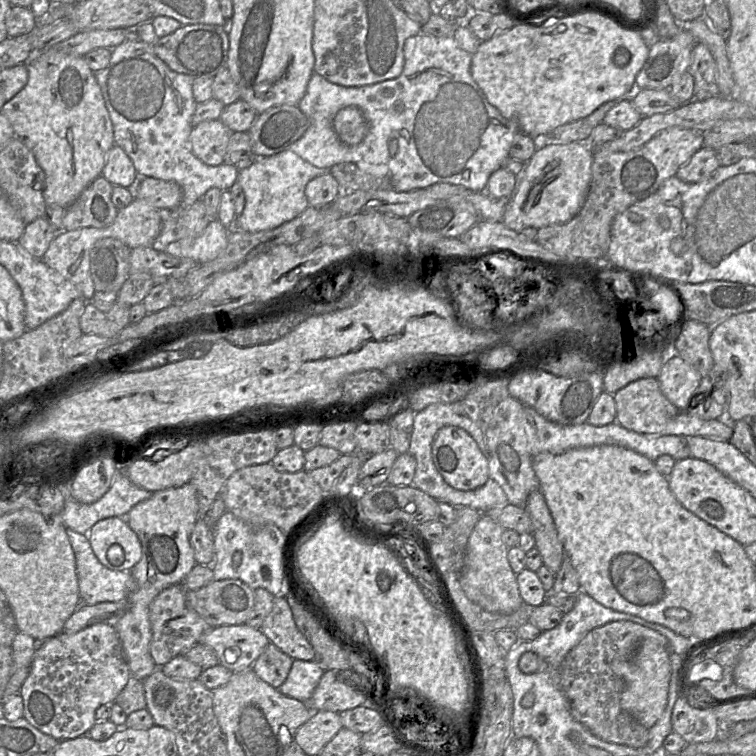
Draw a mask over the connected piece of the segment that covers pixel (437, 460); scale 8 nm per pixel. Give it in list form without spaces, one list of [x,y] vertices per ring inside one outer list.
[[[444,426],[438,430],[432,443],[432,459],[446,483],[457,490],[476,490],[490,478],[487,458],[474,438],[466,430],[457,426]]]

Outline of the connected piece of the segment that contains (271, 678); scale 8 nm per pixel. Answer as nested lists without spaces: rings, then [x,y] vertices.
[[[269,643],[250,669],[260,679],[278,689],[285,682],[293,661],[294,659],[282,652],[273,643]]]

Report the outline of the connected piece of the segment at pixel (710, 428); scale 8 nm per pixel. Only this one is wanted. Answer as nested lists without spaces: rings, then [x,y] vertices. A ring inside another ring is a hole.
[[[655,377],[642,378],[633,381],[614,395],[616,404],[616,422],[628,430],[643,434],[678,435],[678,436],[703,436],[716,441],[730,441],[733,435],[733,424],[737,421],[729,421],[726,417],[716,420],[705,420],[691,414],[688,410],[680,410],[673,405],[662,393],[658,379]]]

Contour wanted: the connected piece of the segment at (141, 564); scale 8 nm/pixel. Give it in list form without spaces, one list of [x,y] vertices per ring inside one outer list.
[[[190,483],[154,492],[150,498],[134,505],[126,516],[129,527],[140,540],[142,557],[130,570],[136,588],[128,596],[128,609],[116,623],[115,629],[130,673],[139,680],[144,680],[157,669],[150,654],[150,604],[167,587],[181,584],[195,566],[189,537],[199,518],[197,491]]]

